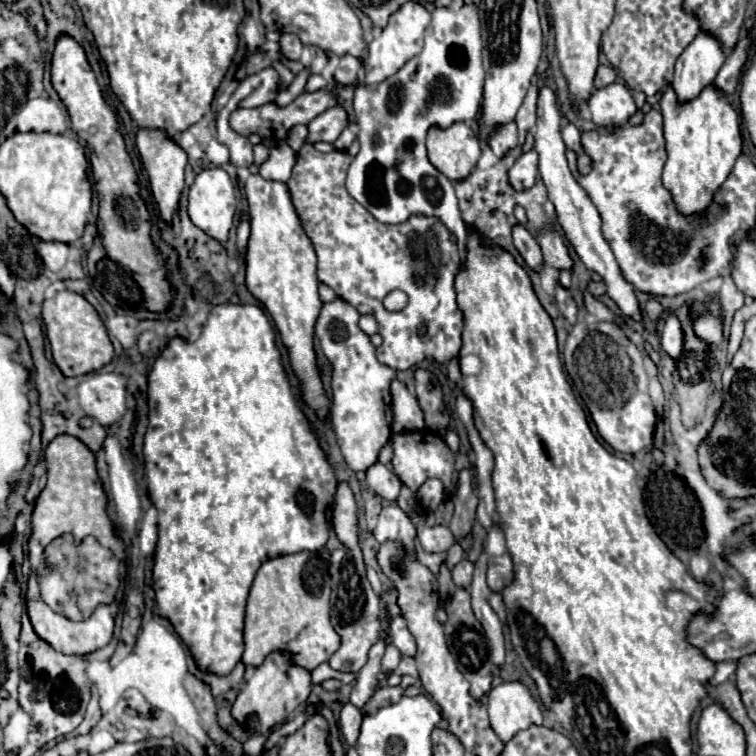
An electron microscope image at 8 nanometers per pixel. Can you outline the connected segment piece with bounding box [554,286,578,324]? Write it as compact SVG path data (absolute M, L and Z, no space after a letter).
M556 286L554 298L556 298L556 304L558 304L560 314L562 314L570 324L574 324L574 322L576 322L576 312L578 312L578 308L576 308L576 302L574 302L570 290L564 290L562 286Z

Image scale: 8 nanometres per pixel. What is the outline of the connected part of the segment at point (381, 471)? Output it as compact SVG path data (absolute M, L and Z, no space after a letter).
M380 462L366 470L366 482L378 496L382 496L388 502L396 502L402 490L400 478Z

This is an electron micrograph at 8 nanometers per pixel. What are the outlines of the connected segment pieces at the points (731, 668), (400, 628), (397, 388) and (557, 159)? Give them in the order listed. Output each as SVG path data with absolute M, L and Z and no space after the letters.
M726 661L717 664L715 674L710 680L710 685L716 686L724 683L735 674L736 669L737 663L734 661Z
M398 614L390 622L390 632L392 632L392 644L404 654L404 656L414 656L416 654L416 642L406 626L406 620L402 614Z
M392 382L392 408L394 408L394 432L414 432L424 428L424 412L420 410L416 396L412 396L402 382Z
M542 88L540 90L540 102L538 102L538 122L536 122L536 144L534 150L540 156L538 168L540 168L540 176L544 180L544 186L548 190L548 200L554 204L556 214L558 214L558 224L564 232L564 236L570 240L570 244L574 246L576 254L580 256L580 260L584 262L584 266L590 272L598 272L602 276L602 280L608 286L608 296L618 304L620 312L632 320L642 320L642 312L640 312L640 304L638 298L634 296L632 286L628 286L628 282L624 282L624 278L620 278L620 268L616 266L614 254L608 246L608 242L602 236L600 230L600 214L596 210L596 206L592 206L592 200L588 198L588 194L584 194L584 190L580 188L580 184L574 180L568 162L566 162L566 144L560 136L560 112L556 108L556 96L550 88Z

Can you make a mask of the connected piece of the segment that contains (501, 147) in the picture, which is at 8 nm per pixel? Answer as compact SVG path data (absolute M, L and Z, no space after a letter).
M508 122L508 124L496 126L496 132L488 138L488 146L498 158L502 158L512 146L516 146L516 138L518 138L516 122Z

